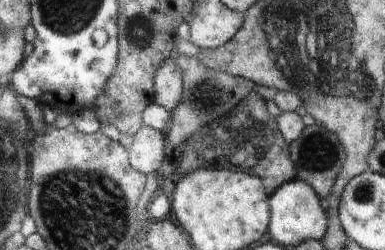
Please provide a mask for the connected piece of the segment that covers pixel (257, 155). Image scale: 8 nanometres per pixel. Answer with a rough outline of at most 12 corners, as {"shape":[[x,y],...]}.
{"shape":[[265,98],[186,136],[179,171],[237,169],[274,195],[298,176]]}

